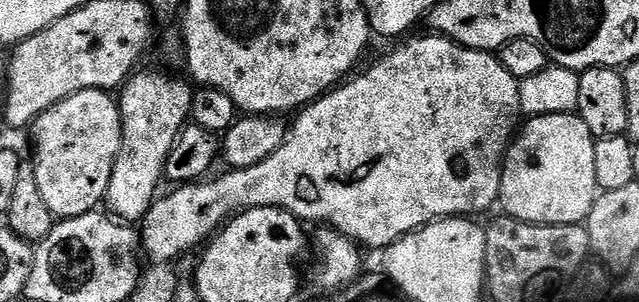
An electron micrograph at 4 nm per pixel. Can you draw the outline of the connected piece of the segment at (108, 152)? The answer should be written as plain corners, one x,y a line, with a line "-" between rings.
79,91
70,97
66,97
62,101
58,101
50,109
46,109
36,122
30,128
32,139
32,167
30,173
34,177
34,181
38,185
38,193
42,193
42,201
46,201
46,209
50,209
50,213
57,219
73,219
79,215
85,215
91,211
97,210
104,203
104,194
110,183
110,173
114,169
114,161
118,157
118,149
122,141
122,125
120,124
120,105
119,102
107,91

